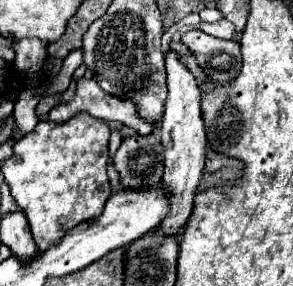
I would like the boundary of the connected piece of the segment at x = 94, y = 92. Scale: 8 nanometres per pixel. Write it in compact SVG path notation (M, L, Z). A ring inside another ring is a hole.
M84 77L78 79L74 99L56 105L48 115L50 121L64 123L80 111L86 111L102 121L118 121L126 127L136 129L140 135L150 135L156 129L156 123L148 123L146 119L140 119L136 111L136 103L132 103L130 99L120 99L116 95L104 93L94 79L90 81L86 81Z

